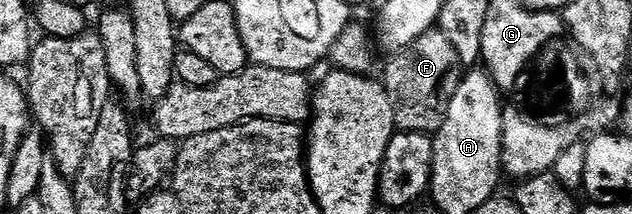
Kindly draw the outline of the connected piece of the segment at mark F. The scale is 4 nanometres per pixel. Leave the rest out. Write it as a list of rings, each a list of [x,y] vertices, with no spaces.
[[[436,29],[423,33],[411,45],[396,52],[385,67],[383,82],[391,97],[397,131],[414,131],[433,135],[443,125],[449,112],[451,97],[463,78],[459,53],[451,41]]]

